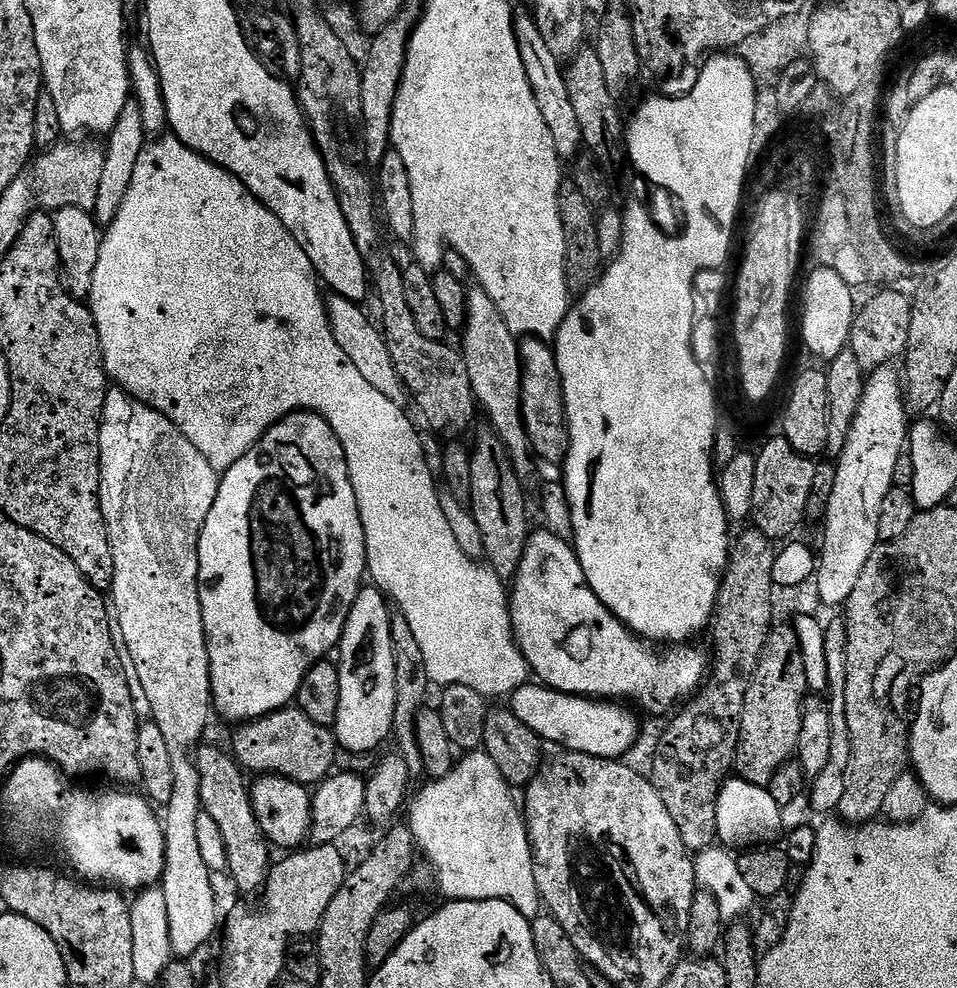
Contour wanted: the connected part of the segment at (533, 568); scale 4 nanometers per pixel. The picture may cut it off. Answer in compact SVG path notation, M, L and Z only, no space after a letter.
M533 535L528 539L524 547L524 553L522 554L522 562L518 566L515 577L510 584L512 632L516 636L516 645L522 650L522 654L526 658L531 675L535 677L543 687L553 688L556 692L565 692L571 696L599 698L605 702L616 702L621 698L625 701L637 700L648 712L664 712L667 708L672 707L672 709L675 709L681 702L687 701L689 698L697 695L697 693L701 691L702 685L705 683L706 677L710 672L710 660L706 655L705 649L703 652L700 648L688 648L692 646L683 643L665 647L665 652L656 653L657 645L655 643L645 640L643 636L637 636L635 632L631 632L631 630L612 613L612 609L607 608L604 601L598 598L594 585L588 580L588 573L582 570L582 566L578 562L575 547L573 547L569 541L559 540L559 538L554 535L543 535L544 536Z

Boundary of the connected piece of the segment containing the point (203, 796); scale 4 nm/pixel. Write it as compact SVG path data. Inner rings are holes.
M197 747L194 753L198 778L200 779L200 807L222 830L222 842L226 842L227 872L236 881L235 891L259 893L265 887L269 869L274 864L273 849L262 834L262 826L258 826L258 818L254 814L252 793L245 769L236 763L227 751L220 748Z

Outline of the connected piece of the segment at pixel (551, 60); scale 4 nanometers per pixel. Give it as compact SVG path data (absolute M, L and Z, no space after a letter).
M517 11L512 25L518 42L518 54L522 56L522 66L526 66L526 78L530 82L534 102L538 102L538 110L546 122L546 127L550 130L550 138L554 138L554 150L558 150L561 161L572 162L584 148L584 139L574 105L570 103L570 93L566 91L562 62L546 46L531 11Z

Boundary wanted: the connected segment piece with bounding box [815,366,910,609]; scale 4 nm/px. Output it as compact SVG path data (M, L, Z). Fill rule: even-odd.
M878 368L865 379L861 404L850 426L845 449L834 464L836 477L824 512L824 553L819 553L815 575L822 601L834 609L847 605L862 569L870 562L870 554L881 543L878 513L886 494L894 487L894 466L906 452L910 409L901 373L894 369Z

